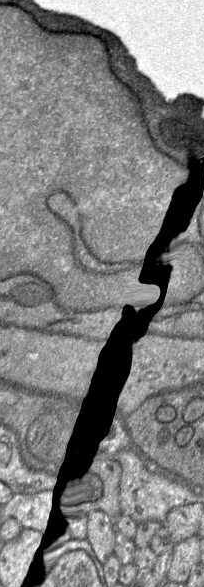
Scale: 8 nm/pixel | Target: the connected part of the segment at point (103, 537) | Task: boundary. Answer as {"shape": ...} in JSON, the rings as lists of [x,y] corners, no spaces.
{"shape":[[[94,512],[88,516],[87,541],[95,556],[103,564],[114,555],[117,530],[113,522],[103,512]]]}

